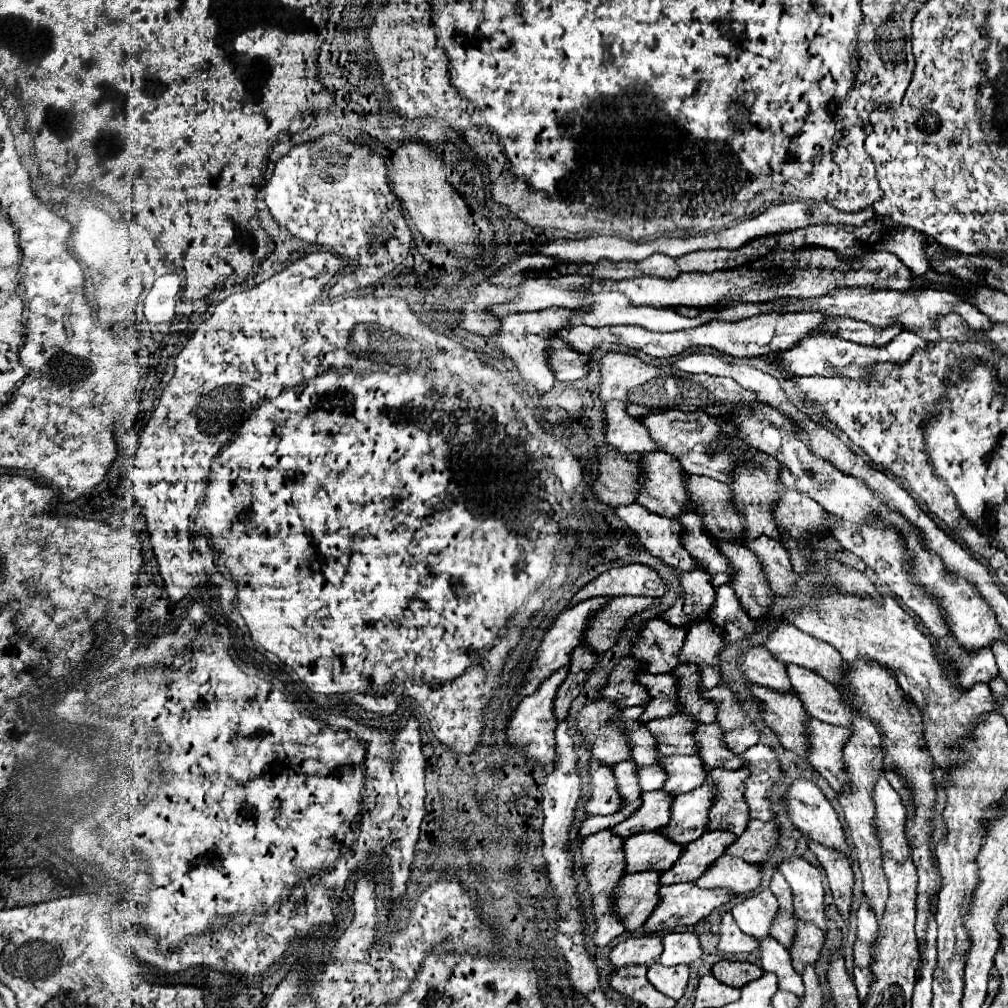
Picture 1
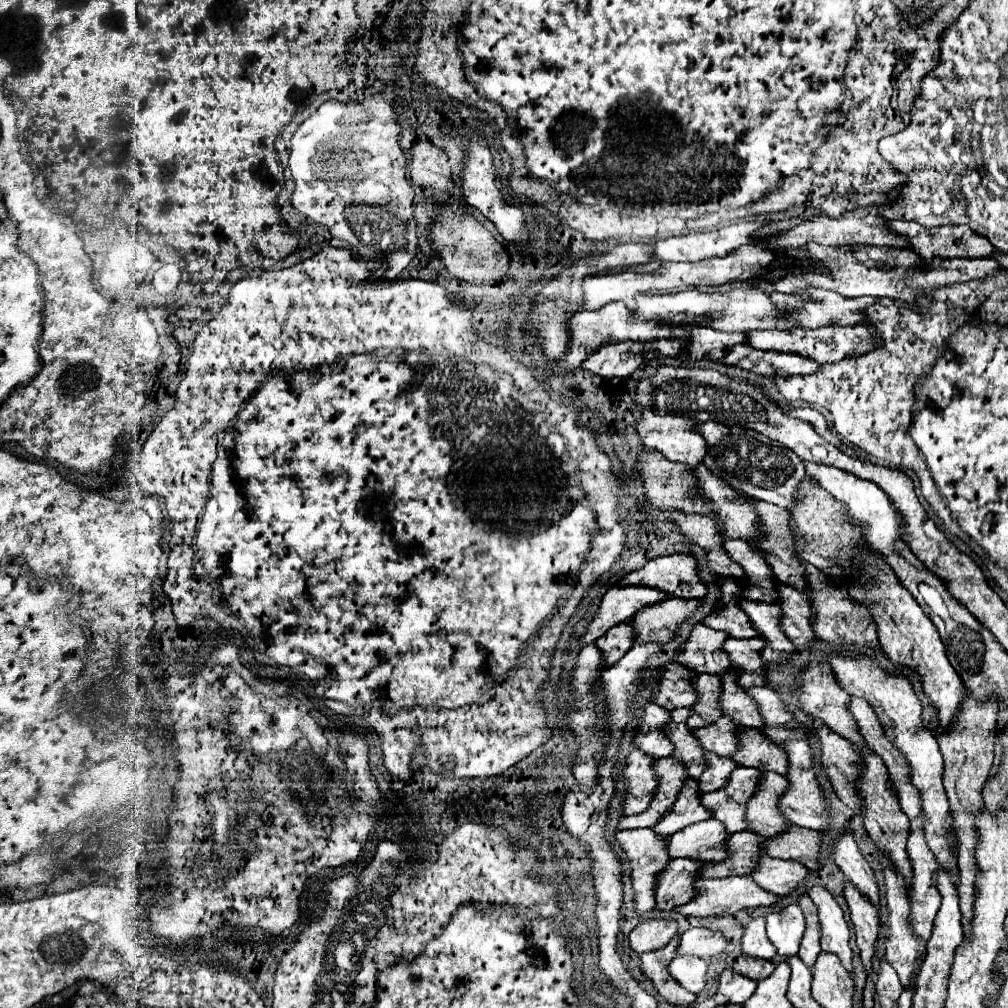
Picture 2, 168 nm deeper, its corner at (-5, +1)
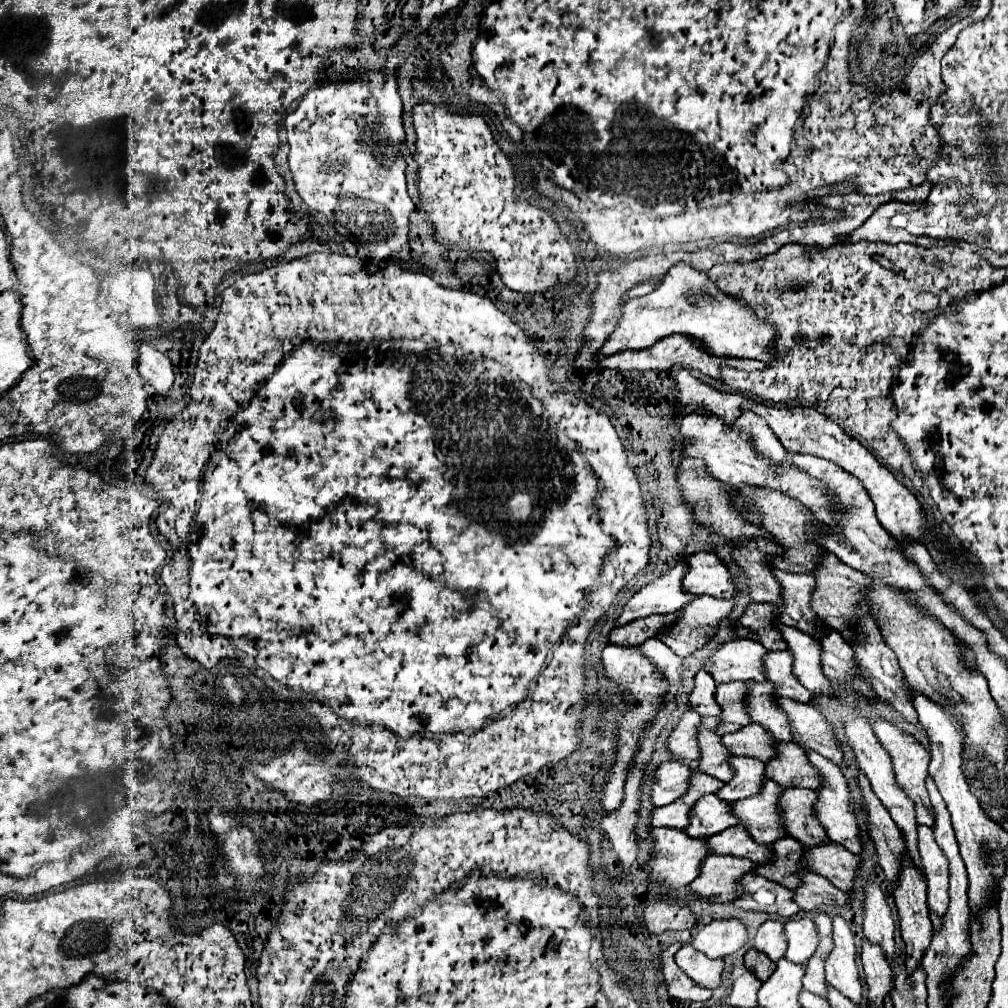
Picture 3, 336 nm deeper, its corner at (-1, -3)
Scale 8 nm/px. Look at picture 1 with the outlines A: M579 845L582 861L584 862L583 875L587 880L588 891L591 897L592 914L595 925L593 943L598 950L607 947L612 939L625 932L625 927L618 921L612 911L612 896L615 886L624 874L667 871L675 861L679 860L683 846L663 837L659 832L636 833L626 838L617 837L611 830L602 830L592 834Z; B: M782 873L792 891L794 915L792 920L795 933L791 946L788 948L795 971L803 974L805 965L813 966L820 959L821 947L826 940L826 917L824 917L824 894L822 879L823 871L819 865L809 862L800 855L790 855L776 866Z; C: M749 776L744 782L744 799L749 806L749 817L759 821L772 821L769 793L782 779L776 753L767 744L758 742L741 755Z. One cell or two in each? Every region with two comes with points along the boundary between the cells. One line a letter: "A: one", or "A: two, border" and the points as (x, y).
A: two, border (623, 838), (621, 851), (624, 873)
B: two, border (794, 915), (798, 915), (803, 919), (810, 919), (824, 932)
C: one

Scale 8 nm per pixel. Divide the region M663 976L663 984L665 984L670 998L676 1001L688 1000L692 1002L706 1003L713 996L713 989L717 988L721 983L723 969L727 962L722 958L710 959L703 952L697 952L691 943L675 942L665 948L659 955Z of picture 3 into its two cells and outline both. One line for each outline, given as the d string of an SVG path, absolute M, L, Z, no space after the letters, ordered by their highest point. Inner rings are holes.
M675 942L660 952L659 959L662 968L659 972L663 976L663 984L673 1000L706 1003L713 996L713 990L697 987L697 984L693 984L692 980L681 972L674 961L676 952L683 945L683 942Z
M691 943L679 948L674 961L681 972L697 987L713 990L721 983L723 969L727 962L722 958L710 959L703 952L697 952Z

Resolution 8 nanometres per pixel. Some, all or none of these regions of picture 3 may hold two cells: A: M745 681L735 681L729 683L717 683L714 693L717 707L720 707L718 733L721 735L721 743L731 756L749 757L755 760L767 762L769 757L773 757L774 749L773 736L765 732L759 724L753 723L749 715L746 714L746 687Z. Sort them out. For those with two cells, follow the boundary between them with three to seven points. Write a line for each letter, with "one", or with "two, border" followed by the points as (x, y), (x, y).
A: two, border (752, 723), (750, 722), (734, 731), (721, 735)

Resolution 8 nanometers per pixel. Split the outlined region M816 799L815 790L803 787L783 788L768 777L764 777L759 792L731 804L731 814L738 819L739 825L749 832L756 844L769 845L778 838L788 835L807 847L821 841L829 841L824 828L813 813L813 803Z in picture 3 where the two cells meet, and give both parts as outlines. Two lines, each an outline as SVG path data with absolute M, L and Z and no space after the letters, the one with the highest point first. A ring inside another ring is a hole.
M764 777L760 791L731 804L731 814L749 832L756 844L769 845L785 836L778 819L777 796L782 786Z
M789 787L781 789L777 796L778 819L785 835L801 845L816 845L829 841L824 828L813 813L816 791L808 788Z

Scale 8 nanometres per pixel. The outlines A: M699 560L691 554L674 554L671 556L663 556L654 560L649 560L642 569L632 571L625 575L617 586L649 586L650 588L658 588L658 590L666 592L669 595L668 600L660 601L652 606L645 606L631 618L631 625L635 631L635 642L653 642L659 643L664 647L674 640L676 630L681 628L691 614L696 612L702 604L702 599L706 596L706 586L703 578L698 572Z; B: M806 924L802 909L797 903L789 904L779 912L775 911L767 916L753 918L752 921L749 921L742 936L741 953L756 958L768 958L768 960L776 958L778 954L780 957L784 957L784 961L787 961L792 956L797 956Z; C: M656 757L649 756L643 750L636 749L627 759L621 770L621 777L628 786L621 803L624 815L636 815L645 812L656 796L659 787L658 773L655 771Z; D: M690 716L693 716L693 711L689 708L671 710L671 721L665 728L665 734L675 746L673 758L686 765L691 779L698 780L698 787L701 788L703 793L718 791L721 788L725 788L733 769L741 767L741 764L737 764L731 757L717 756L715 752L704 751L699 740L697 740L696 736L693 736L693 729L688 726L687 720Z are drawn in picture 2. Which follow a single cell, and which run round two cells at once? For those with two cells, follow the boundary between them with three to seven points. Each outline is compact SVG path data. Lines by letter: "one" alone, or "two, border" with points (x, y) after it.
A: two, border (669, 597), (696, 597), (701, 599)
B: two, border (765, 916), (767, 937), (776, 948), (777, 953)
C: one
D: two, border (705, 751), (703, 755), (706, 760), (706, 766), (698, 776), (698, 779)

